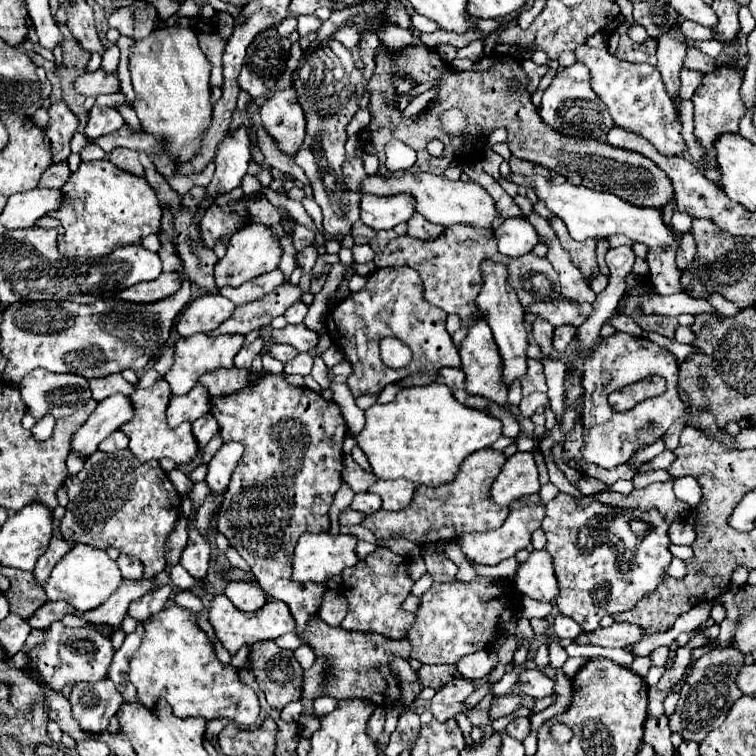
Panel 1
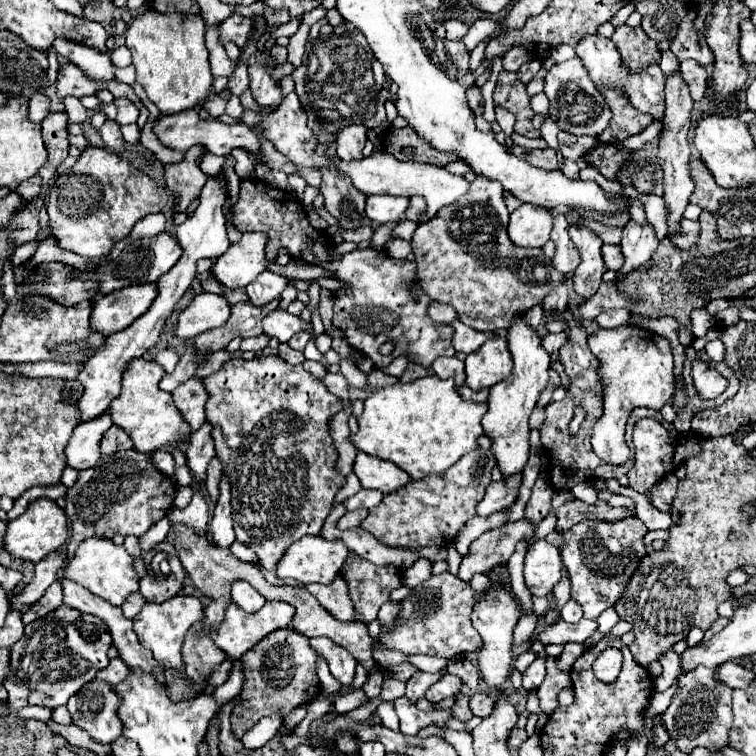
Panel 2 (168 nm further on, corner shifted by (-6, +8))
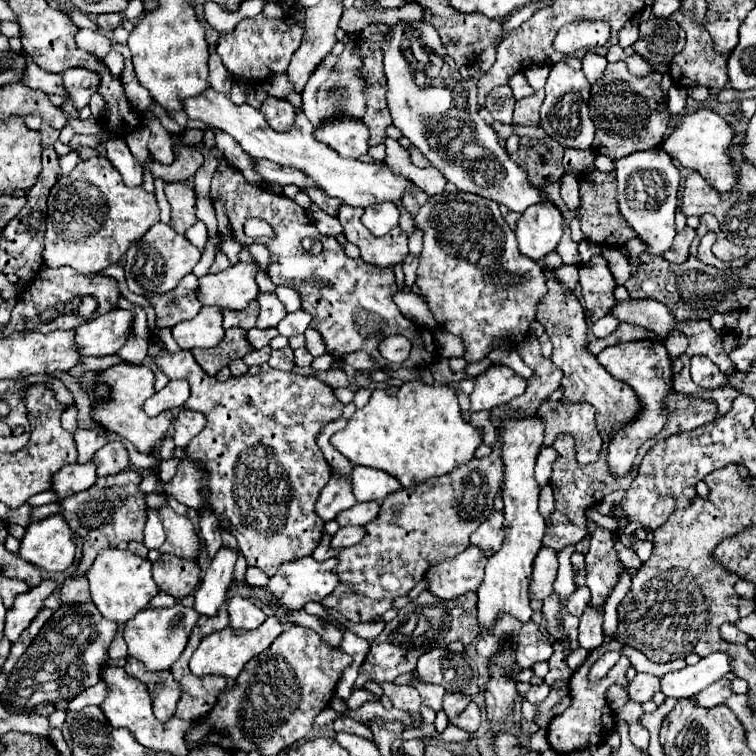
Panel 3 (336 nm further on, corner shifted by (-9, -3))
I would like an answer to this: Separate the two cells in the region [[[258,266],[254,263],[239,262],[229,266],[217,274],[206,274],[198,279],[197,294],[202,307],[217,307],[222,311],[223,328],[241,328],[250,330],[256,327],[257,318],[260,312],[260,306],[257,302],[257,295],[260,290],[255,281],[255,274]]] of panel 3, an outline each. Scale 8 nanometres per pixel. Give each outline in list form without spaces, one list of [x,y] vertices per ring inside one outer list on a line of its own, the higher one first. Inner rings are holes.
[[[240,261],[222,272],[209,273],[199,278],[196,291],[202,307],[243,311],[260,294],[255,281],[257,268],[255,263]]]
[[[257,299],[249,302],[248,307],[244,308],[243,311],[222,311],[223,328],[250,330],[250,328],[256,327],[259,312],[260,306]]]

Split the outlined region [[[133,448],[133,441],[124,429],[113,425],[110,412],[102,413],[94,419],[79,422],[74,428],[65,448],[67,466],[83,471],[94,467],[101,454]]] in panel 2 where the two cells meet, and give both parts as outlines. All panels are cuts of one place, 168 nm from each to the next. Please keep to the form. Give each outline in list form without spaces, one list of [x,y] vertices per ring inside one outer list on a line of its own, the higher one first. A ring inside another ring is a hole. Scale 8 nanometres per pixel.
[[[110,412],[79,422],[65,448],[67,466],[74,467],[78,471],[94,467],[101,457],[102,437],[112,425]]]
[[[112,425],[111,429],[103,435],[100,445],[101,454],[117,453],[119,450],[133,449],[134,444],[124,429]]]

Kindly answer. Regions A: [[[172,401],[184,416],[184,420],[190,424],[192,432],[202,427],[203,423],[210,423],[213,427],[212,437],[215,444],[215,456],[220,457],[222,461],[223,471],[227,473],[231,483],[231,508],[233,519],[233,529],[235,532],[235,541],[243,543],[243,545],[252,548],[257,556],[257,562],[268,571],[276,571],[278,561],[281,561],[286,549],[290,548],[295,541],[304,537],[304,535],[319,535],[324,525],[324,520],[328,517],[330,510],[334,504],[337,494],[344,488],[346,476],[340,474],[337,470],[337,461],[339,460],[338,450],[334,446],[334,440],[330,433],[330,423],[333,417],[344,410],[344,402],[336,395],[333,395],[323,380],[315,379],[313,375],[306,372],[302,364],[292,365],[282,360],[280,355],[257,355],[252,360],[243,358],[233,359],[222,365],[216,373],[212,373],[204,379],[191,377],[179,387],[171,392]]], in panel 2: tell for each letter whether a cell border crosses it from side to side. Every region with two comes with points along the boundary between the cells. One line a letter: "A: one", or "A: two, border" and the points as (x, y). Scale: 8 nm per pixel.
A: two, border (203, 379), (203, 387), (208, 395), (204, 406), (207, 422)

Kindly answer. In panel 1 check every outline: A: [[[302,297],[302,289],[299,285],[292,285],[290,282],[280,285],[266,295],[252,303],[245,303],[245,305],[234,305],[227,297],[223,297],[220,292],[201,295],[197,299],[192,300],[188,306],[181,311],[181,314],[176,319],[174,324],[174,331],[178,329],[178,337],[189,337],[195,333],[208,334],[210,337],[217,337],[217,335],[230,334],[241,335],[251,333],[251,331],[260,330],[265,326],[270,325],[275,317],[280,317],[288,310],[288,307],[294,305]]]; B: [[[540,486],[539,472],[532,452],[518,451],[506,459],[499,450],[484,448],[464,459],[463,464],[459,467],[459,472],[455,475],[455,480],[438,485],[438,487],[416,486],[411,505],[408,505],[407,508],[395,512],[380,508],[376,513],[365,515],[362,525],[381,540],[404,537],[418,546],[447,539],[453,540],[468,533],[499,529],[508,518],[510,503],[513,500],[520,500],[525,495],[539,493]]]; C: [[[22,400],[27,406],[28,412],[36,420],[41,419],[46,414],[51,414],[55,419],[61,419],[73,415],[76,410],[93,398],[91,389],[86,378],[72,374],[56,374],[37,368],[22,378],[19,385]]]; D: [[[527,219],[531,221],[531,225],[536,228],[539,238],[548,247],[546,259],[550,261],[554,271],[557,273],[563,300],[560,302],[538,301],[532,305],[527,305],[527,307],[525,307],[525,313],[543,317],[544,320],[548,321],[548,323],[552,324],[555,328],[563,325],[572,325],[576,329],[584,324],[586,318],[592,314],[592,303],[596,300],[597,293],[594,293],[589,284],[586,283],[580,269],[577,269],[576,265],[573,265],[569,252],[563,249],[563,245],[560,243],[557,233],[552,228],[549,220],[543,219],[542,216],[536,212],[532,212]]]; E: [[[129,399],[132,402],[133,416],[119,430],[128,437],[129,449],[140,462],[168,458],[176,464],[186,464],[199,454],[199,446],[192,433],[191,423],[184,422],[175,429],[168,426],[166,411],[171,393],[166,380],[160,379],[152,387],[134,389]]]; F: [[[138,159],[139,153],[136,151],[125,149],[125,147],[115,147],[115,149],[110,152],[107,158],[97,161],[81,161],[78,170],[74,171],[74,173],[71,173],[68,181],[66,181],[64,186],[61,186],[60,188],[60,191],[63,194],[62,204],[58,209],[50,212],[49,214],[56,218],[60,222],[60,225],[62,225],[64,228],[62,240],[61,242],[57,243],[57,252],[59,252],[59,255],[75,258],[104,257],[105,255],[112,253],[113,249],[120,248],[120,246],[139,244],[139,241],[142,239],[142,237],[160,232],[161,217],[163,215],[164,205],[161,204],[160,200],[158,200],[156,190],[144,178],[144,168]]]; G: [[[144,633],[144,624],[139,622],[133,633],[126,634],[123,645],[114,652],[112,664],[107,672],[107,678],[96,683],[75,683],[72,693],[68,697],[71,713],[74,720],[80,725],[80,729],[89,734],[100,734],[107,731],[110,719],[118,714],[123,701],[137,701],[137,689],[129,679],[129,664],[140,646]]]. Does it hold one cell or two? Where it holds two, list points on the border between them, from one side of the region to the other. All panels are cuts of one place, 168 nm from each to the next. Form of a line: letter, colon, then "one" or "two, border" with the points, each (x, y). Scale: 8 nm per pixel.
A: two, border (236, 305), (231, 315), (222, 324), (206, 333)
B: two, border (507, 459), (493, 480), (488, 491), (488, 497), (500, 506), (508, 506)
C: one
D: two, border (563, 300), (568, 299), (591, 303)
E: one
F: two, border (108, 157), (120, 168), (143, 178)
G: two, border (107, 678), (112, 682), (123, 700)

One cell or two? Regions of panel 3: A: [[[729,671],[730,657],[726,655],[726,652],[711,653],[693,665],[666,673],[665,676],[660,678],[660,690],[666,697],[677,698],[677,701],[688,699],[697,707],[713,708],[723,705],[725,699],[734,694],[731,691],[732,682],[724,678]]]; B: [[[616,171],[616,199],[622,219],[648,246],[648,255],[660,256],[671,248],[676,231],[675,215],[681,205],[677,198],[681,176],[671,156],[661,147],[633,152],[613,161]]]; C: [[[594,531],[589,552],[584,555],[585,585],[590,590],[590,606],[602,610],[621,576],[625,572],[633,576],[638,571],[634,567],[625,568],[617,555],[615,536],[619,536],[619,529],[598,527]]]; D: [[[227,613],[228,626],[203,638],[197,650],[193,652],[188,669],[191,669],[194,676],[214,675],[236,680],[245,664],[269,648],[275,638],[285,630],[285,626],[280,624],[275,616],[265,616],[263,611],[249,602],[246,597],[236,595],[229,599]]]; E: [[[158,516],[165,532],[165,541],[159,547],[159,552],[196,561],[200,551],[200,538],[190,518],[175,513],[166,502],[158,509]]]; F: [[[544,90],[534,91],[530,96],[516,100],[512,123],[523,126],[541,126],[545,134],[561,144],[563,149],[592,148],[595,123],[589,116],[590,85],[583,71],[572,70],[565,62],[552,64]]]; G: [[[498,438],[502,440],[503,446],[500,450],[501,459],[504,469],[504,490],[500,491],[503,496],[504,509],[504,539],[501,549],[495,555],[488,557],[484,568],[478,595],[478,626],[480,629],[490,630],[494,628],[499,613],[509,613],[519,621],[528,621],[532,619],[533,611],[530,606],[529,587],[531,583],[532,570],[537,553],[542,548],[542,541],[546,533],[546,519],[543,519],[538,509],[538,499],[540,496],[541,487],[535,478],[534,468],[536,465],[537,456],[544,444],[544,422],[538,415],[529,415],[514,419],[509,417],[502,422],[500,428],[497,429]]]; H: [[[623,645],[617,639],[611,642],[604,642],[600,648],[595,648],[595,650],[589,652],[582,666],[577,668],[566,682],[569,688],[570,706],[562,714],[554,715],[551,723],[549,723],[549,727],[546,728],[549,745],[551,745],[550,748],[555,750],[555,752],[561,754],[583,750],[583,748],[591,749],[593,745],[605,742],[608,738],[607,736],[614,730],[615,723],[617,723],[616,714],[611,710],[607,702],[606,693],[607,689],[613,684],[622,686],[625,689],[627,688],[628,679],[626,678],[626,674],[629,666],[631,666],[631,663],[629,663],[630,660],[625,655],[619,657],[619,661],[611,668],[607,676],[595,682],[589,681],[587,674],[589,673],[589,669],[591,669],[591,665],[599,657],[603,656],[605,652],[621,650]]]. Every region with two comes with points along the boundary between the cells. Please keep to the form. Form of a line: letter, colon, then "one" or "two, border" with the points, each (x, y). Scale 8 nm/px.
A: two, border (723, 678), (721, 677), (713, 681), (687, 698)
B: one
C: one
D: two, border (268, 617), (253, 629), (238, 629), (228, 626)
E: one
F: two, border (544, 90), (545, 97), (539, 109), (540, 124)
G: one
H: one

